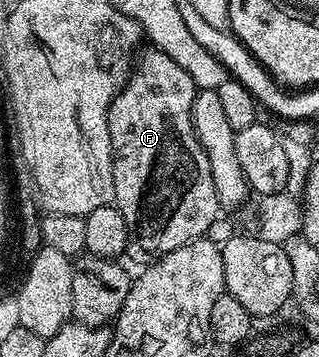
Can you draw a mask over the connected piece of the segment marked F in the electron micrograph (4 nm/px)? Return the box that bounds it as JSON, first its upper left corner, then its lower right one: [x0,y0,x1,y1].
[106,47,220,267]

